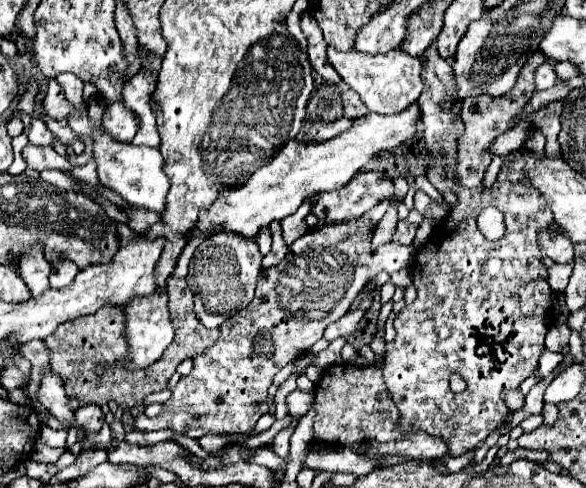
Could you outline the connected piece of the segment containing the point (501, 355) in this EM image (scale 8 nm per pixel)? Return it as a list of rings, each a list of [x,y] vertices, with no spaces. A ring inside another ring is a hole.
[[[429,47],[425,53],[425,93],[417,99],[421,107],[423,139],[431,157],[431,167],[427,169],[427,179],[439,191],[451,189],[457,195],[457,205],[451,207],[447,217],[437,225],[435,233],[415,251],[411,263],[413,285],[417,289],[417,299],[405,305],[395,317],[397,337],[387,345],[385,363],[381,367],[385,385],[401,413],[399,425],[407,431],[423,429],[429,435],[441,437],[449,449],[451,457],[459,457],[475,445],[483,443],[491,431],[495,431],[507,413],[503,393],[519,389],[521,381],[527,379],[545,349],[545,335],[553,323],[553,295],[555,291],[547,283],[547,267],[543,265],[545,251],[539,247],[539,233],[549,231],[551,235],[565,235],[565,231],[555,223],[551,205],[541,197],[541,193],[529,181],[495,181],[491,189],[475,187],[467,189],[457,179],[457,145],[465,131],[463,121],[455,113],[455,93],[457,85],[453,81],[453,67],[439,57],[437,47]],[[485,207],[497,207],[505,217],[505,235],[499,241],[487,241],[477,227],[477,215]],[[457,373],[465,379],[467,389],[453,393],[449,387],[449,377]]]

